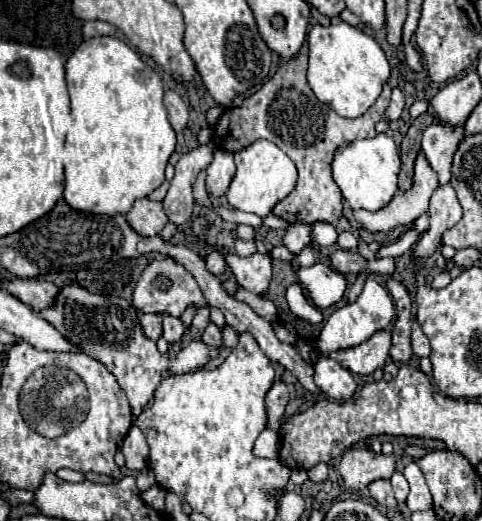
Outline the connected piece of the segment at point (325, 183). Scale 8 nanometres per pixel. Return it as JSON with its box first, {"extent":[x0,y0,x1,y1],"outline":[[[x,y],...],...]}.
{"extent":[213,46,391,226],"outline":[[[303,46],[303,50],[297,56],[293,56],[287,64],[283,64],[275,72],[275,76],[269,82],[265,82],[255,94],[247,96],[241,106],[227,108],[221,114],[213,130],[213,142],[217,146],[219,138],[221,148],[229,152],[237,152],[259,138],[275,142],[295,162],[299,170],[299,180],[295,190],[279,204],[275,204],[273,214],[287,220],[289,224],[329,222],[335,226],[343,216],[343,196],[331,174],[333,154],[343,144],[377,134],[375,124],[383,120],[383,114],[389,106],[391,86],[385,84],[377,102],[363,116],[349,120],[341,118],[337,112],[333,112],[315,98],[315,94],[307,84],[305,72],[307,72],[307,48]]]}

